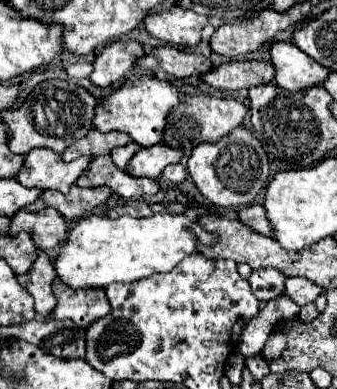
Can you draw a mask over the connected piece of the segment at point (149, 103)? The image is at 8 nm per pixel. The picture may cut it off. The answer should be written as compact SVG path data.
M132 76L118 90L110 92L96 106L92 124L100 132L124 132L140 146L152 146L162 142L162 132L166 126L168 112L178 104L178 90L168 80L158 80L154 76Z

